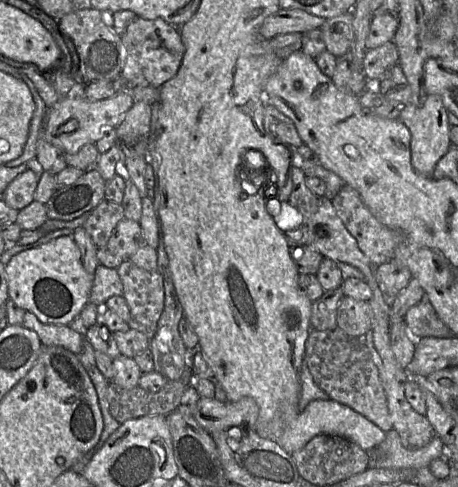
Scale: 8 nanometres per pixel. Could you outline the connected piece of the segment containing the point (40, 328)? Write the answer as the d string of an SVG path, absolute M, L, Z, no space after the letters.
M26 311L22 325L37 333L44 346L60 346L78 355L83 349L84 333L87 329L70 325L45 324L32 313Z

